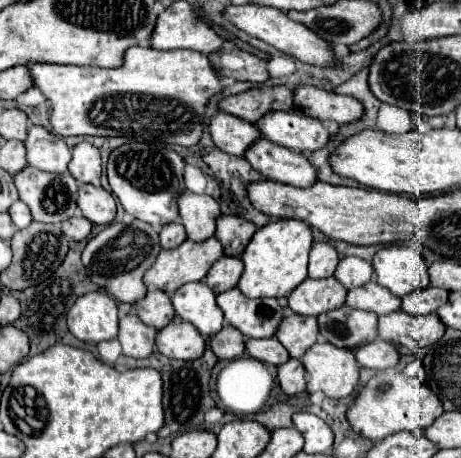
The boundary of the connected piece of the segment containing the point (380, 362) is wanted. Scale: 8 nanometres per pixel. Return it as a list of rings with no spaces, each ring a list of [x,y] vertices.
[[[377,338],[371,344],[361,344],[359,348],[355,348],[355,358],[359,366],[373,368],[373,370],[385,370],[399,362],[399,352],[393,344],[387,344]]]

